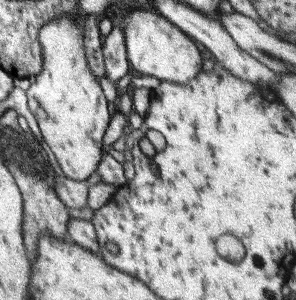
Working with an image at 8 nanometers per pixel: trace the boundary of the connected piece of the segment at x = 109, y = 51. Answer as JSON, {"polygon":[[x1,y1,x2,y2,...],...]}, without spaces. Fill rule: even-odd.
{"polygon":[[115,25,107,35,103,45,103,63,105,63,106,75,112,83,117,83,121,77,129,73,129,61,127,61,127,49,123,41,123,27]]}

